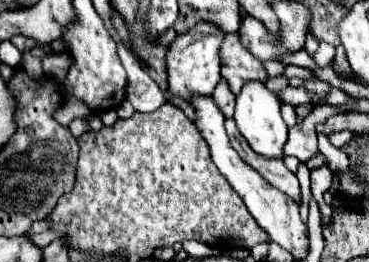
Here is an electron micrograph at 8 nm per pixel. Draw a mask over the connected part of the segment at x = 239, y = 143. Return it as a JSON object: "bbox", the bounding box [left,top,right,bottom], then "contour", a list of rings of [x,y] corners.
{"bbox":[226,120,302,204],"contour":[[[226,120],[226,134],[230,138],[230,144],[232,148],[240,154],[240,158],[250,164],[256,172],[260,172],[260,176],[272,184],[274,188],[282,190],[284,194],[288,194],[292,200],[296,200],[298,204],[302,202],[302,196],[300,196],[300,184],[298,184],[298,178],[296,174],[292,174],[282,160],[266,160],[262,156],[258,156],[256,152],[252,152],[252,148],[248,148],[248,142],[240,136],[234,120]]]}

